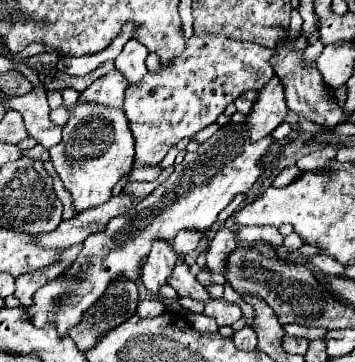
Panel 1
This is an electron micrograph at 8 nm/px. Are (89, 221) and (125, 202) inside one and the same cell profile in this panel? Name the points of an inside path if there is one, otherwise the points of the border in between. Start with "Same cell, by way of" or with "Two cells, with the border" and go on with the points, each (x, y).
Same cell, by way of (105, 212)

